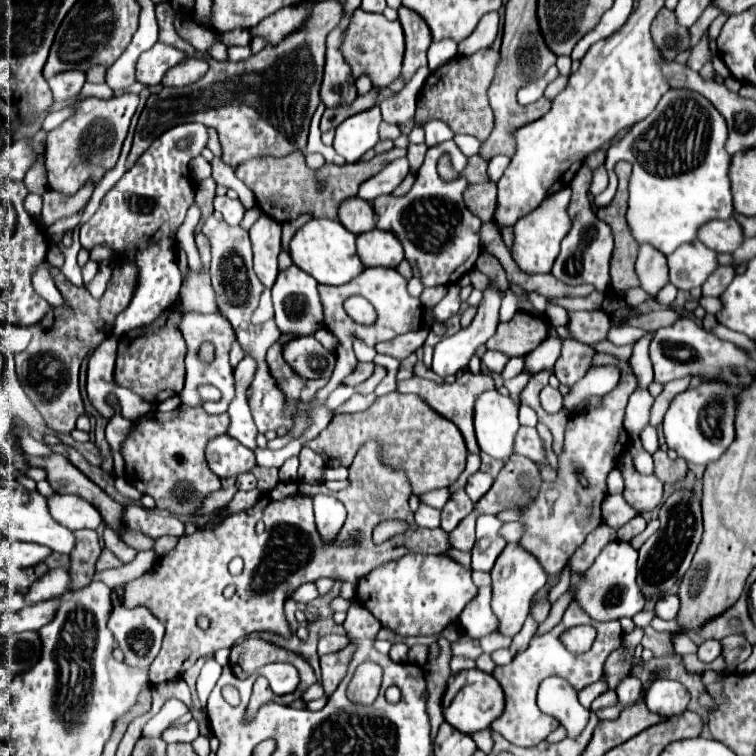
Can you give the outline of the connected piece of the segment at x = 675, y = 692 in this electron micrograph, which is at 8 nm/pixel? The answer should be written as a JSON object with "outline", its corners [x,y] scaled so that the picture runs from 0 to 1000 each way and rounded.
{"outline":[[[865,899],[854,913],[852,929],[860,942],[873,947],[894,947],[907,939],[913,929],[913,918],[907,907],[892,899]]]}

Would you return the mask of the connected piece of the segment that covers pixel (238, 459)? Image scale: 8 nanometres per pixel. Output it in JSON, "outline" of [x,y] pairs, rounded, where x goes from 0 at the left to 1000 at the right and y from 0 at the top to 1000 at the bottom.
{"outline":[[[302,574],[275,585],[272,608],[278,622],[288,632],[307,632],[307,630],[331,624],[339,616],[336,598],[323,593],[315,582],[304,579]]]}

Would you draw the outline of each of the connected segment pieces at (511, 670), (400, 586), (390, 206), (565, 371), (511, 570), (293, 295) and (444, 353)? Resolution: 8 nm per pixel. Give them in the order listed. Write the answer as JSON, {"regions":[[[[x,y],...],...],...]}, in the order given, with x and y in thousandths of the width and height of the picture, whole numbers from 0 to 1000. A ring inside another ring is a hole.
{"regions":[[[[754,799],[749,804],[749,810],[743,815],[743,823],[738,828],[733,828],[720,841],[706,841],[701,847],[701,854],[690,865],[685,865],[669,881],[656,881],[656,886],[651,889],[651,894],[667,910],[667,918],[669,918],[669,939],[667,939],[667,944],[656,955],[651,955],[648,963],[653,968],[661,968],[672,981],[677,981],[683,987],[709,987],[709,984],[714,984],[728,968],[733,968],[741,960],[741,955],[733,947],[720,944],[709,934],[709,915],[712,915],[714,902],[720,897],[725,897],[725,894],[741,894],[741,897],[751,899],[762,915],[767,915],[772,907],[794,899],[802,870],[807,868],[807,862],[812,862],[815,857],[820,857],[820,852],[823,852],[823,831],[820,831],[820,823],[786,823],[775,810],[767,810],[767,804],[762,804],[762,799]],[[765,825],[783,825],[791,833],[791,841],[786,847],[783,860],[775,862],[775,865],[770,865],[770,868],[754,865],[741,852],[741,847],[738,847],[738,841],[746,833],[751,833],[754,828],[765,828]]],[[[537,733],[526,741],[503,746],[479,762],[479,791],[471,788],[471,794],[529,841],[579,841],[608,815],[630,786],[632,778],[624,767],[624,754],[614,751],[601,738]]],[[[595,185],[566,196],[563,212],[550,230],[550,241],[537,259],[503,259],[492,267],[500,286],[497,302],[521,307],[534,325],[537,344],[548,354],[548,362],[558,370],[561,378],[595,378],[603,376],[616,360],[627,354],[627,347],[635,339],[635,299],[638,291],[622,280],[614,267],[614,254],[622,241],[608,230],[601,241],[587,241],[579,235],[577,214],[579,198],[595,201],[601,212],[601,225],[611,228],[619,220],[619,209],[608,196]]],[[[725,431],[725,447],[738,447],[743,452],[743,468],[735,476],[733,495],[741,503],[741,508],[757,513],[783,487],[786,463],[778,460],[778,458],[772,458],[772,455],[762,455],[762,450],[741,447],[733,431]]],[[[675,717],[667,730],[659,735],[653,751],[651,751],[651,807],[661,820],[661,836],[669,841],[680,841],[688,836],[696,815],[704,788],[725,770],[725,759],[717,751],[717,746],[709,741],[704,730],[690,725],[688,717]]],[[[384,352],[368,362],[365,376],[360,378],[360,399],[362,399],[365,431],[370,442],[407,444],[429,434],[429,413],[421,389],[421,373],[410,362],[402,362],[394,352]]],[[[648,373],[648,381],[640,384],[640,394],[632,405],[632,413],[630,413],[630,421],[624,423],[624,429],[619,434],[611,434],[606,442],[595,444],[595,447],[585,447],[577,460],[574,460],[574,479],[571,479],[571,489],[582,497],[582,500],[590,500],[590,497],[601,497],[606,489],[611,487],[619,487],[619,479],[622,474],[630,468],[630,463],[635,458],[643,455],[643,450],[656,439],[656,431],[659,431],[659,410],[661,410],[661,392],[659,392],[659,378],[653,373]]]]}

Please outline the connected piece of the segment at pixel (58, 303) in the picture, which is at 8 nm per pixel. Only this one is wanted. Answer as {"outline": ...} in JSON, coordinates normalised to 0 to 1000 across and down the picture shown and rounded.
{"outline":[[[58,347],[58,354],[53,354],[53,360],[45,365],[45,381],[48,381],[48,386],[50,386],[58,397],[63,397],[69,405],[74,405],[74,407],[87,407],[87,399],[82,397],[79,384],[74,381],[74,376],[71,376],[69,368],[66,368],[66,349],[63,349],[63,347]]]}

